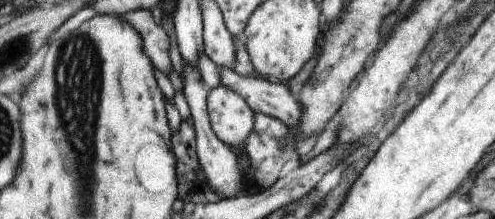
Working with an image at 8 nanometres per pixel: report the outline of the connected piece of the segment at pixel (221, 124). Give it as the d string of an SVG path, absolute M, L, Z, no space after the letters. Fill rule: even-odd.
M227 86L208 92L208 110L213 131L228 146L239 146L254 132L256 113L241 94Z

